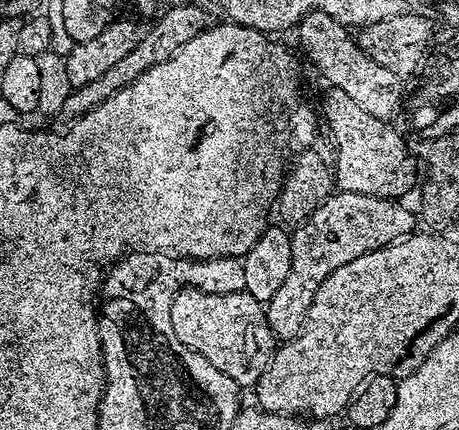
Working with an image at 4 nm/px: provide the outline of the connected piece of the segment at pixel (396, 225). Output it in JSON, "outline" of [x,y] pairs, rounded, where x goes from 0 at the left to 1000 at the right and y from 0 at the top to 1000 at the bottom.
{"outline":[[[732,442],[662,519],[632,540],[630,637],[612,672],[603,672],[577,709],[582,753],[601,781],[627,791],[649,779],[691,672],[725,633],[743,626],[743,616],[760,616],[760,607],[795,588],[865,565],[906,535],[902,495],[874,474],[832,453]]]}

